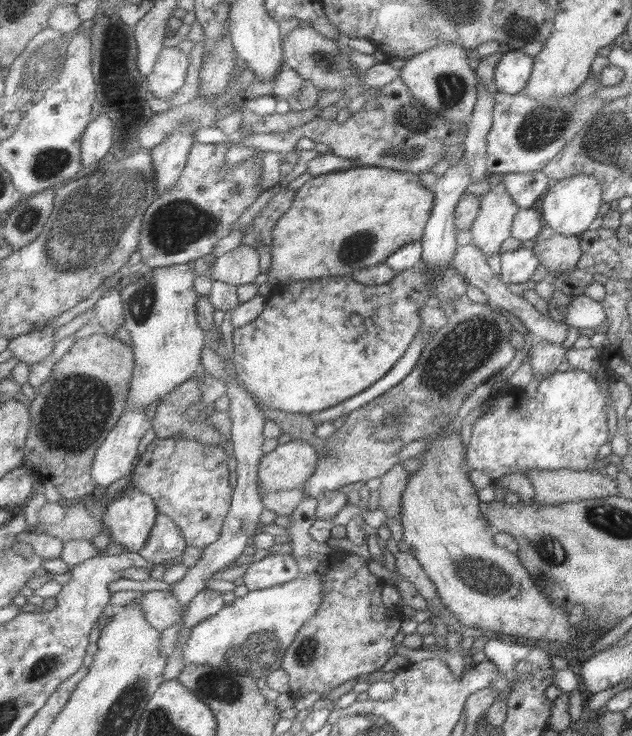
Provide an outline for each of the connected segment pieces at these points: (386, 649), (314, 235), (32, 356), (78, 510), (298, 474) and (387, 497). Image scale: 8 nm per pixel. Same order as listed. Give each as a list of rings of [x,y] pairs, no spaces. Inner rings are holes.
[[[333,562],[331,570],[322,573],[325,597],[319,612],[298,632],[286,652],[282,668],[289,673],[291,691],[296,699],[310,692],[319,693],[320,698],[327,696],[337,686],[355,680],[363,674],[371,674],[383,668],[397,654],[393,638],[401,630],[403,612],[401,606],[388,607],[382,596],[385,584],[369,570],[365,562]]]
[[[357,166],[331,174],[313,176],[296,192],[293,207],[273,229],[273,266],[268,283],[274,287],[323,276],[349,276],[358,269],[382,264],[403,246],[421,241],[435,208],[433,188],[425,188],[418,174],[381,166]]]
[[[50,326],[29,332],[29,334],[21,334],[11,339],[8,349],[21,363],[37,364],[53,354],[57,344],[55,334],[57,334],[57,327]]]
[[[66,504],[66,507],[64,522],[52,526],[42,525],[39,531],[63,539],[65,542],[72,540],[93,542],[93,538],[101,533],[101,530],[107,531],[107,526],[101,524],[95,516],[91,516],[90,510],[86,506],[70,507]]]
[[[292,440],[287,444],[277,446],[273,451],[265,454],[261,466],[259,466],[259,490],[261,496],[265,497],[265,493],[303,489],[307,480],[317,471],[320,458],[321,455],[318,449],[304,441]]]
[[[397,464],[385,476],[381,478],[379,506],[385,510],[387,519],[402,516],[403,495],[407,489],[411,473],[403,468],[402,464]]]

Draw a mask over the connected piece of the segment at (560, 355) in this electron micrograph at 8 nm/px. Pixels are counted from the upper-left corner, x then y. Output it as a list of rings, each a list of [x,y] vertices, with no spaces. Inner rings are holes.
[[[536,340],[533,346],[529,363],[534,375],[543,375],[543,379],[548,376],[556,376],[557,368],[566,362],[567,349],[562,345],[554,345],[543,340]]]

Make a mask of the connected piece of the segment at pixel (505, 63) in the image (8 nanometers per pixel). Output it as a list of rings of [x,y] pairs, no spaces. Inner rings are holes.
[[[512,49],[503,55],[496,68],[497,91],[519,94],[525,92],[536,57],[525,54],[520,49]]]

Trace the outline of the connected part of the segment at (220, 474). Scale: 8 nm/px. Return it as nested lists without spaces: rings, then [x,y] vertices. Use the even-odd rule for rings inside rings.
[[[156,436],[147,446],[147,450],[144,452],[138,462],[138,465],[134,469],[131,486],[139,488],[141,492],[145,492],[145,494],[149,494],[151,498],[155,499],[158,512],[169,516],[173,522],[178,525],[178,528],[181,530],[181,533],[183,533],[183,536],[185,536],[188,542],[188,546],[196,546],[197,548],[206,549],[209,545],[217,542],[222,536],[224,523],[226,522],[227,516],[230,514],[230,509],[232,508],[232,502],[234,500],[234,492],[236,489],[236,486],[231,486],[231,482],[229,482],[229,476],[231,476],[231,472],[229,471],[229,454],[225,452],[225,448],[226,446],[206,446],[206,444],[202,444],[197,440],[188,440],[187,438],[167,438],[164,440],[163,438]]]

